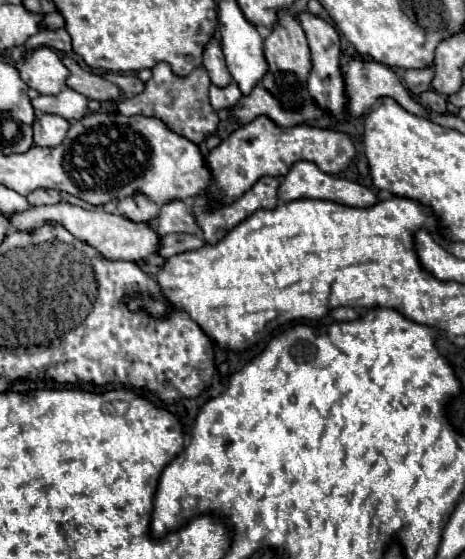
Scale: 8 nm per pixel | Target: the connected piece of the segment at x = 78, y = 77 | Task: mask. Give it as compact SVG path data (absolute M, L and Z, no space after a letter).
M62 58L62 64L70 70L70 76L66 80L66 86L76 90L78 94L86 96L88 100L118 100L120 98L120 90L118 86L114 86L112 82L108 82L102 76L96 76L84 68L78 66L76 60L72 58Z

